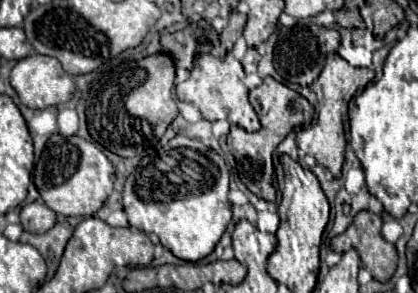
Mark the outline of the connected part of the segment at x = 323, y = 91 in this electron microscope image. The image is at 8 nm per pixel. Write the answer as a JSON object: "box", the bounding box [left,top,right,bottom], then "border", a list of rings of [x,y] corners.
{"box":[296,53,374,177],"border":[[[330,53],[326,57],[326,65],[324,65],[322,73],[320,73],[318,79],[310,87],[318,100],[316,106],[318,123],[302,127],[296,133],[296,141],[298,141],[298,147],[304,153],[312,155],[320,165],[324,165],[326,169],[330,169],[330,173],[334,177],[340,177],[342,163],[344,163],[344,149],[346,149],[347,144],[346,137],[344,137],[344,115],[348,111],[348,103],[350,103],[352,95],[358,89],[366,87],[372,79],[374,79],[374,71],[372,69],[352,67],[338,53]]]}

